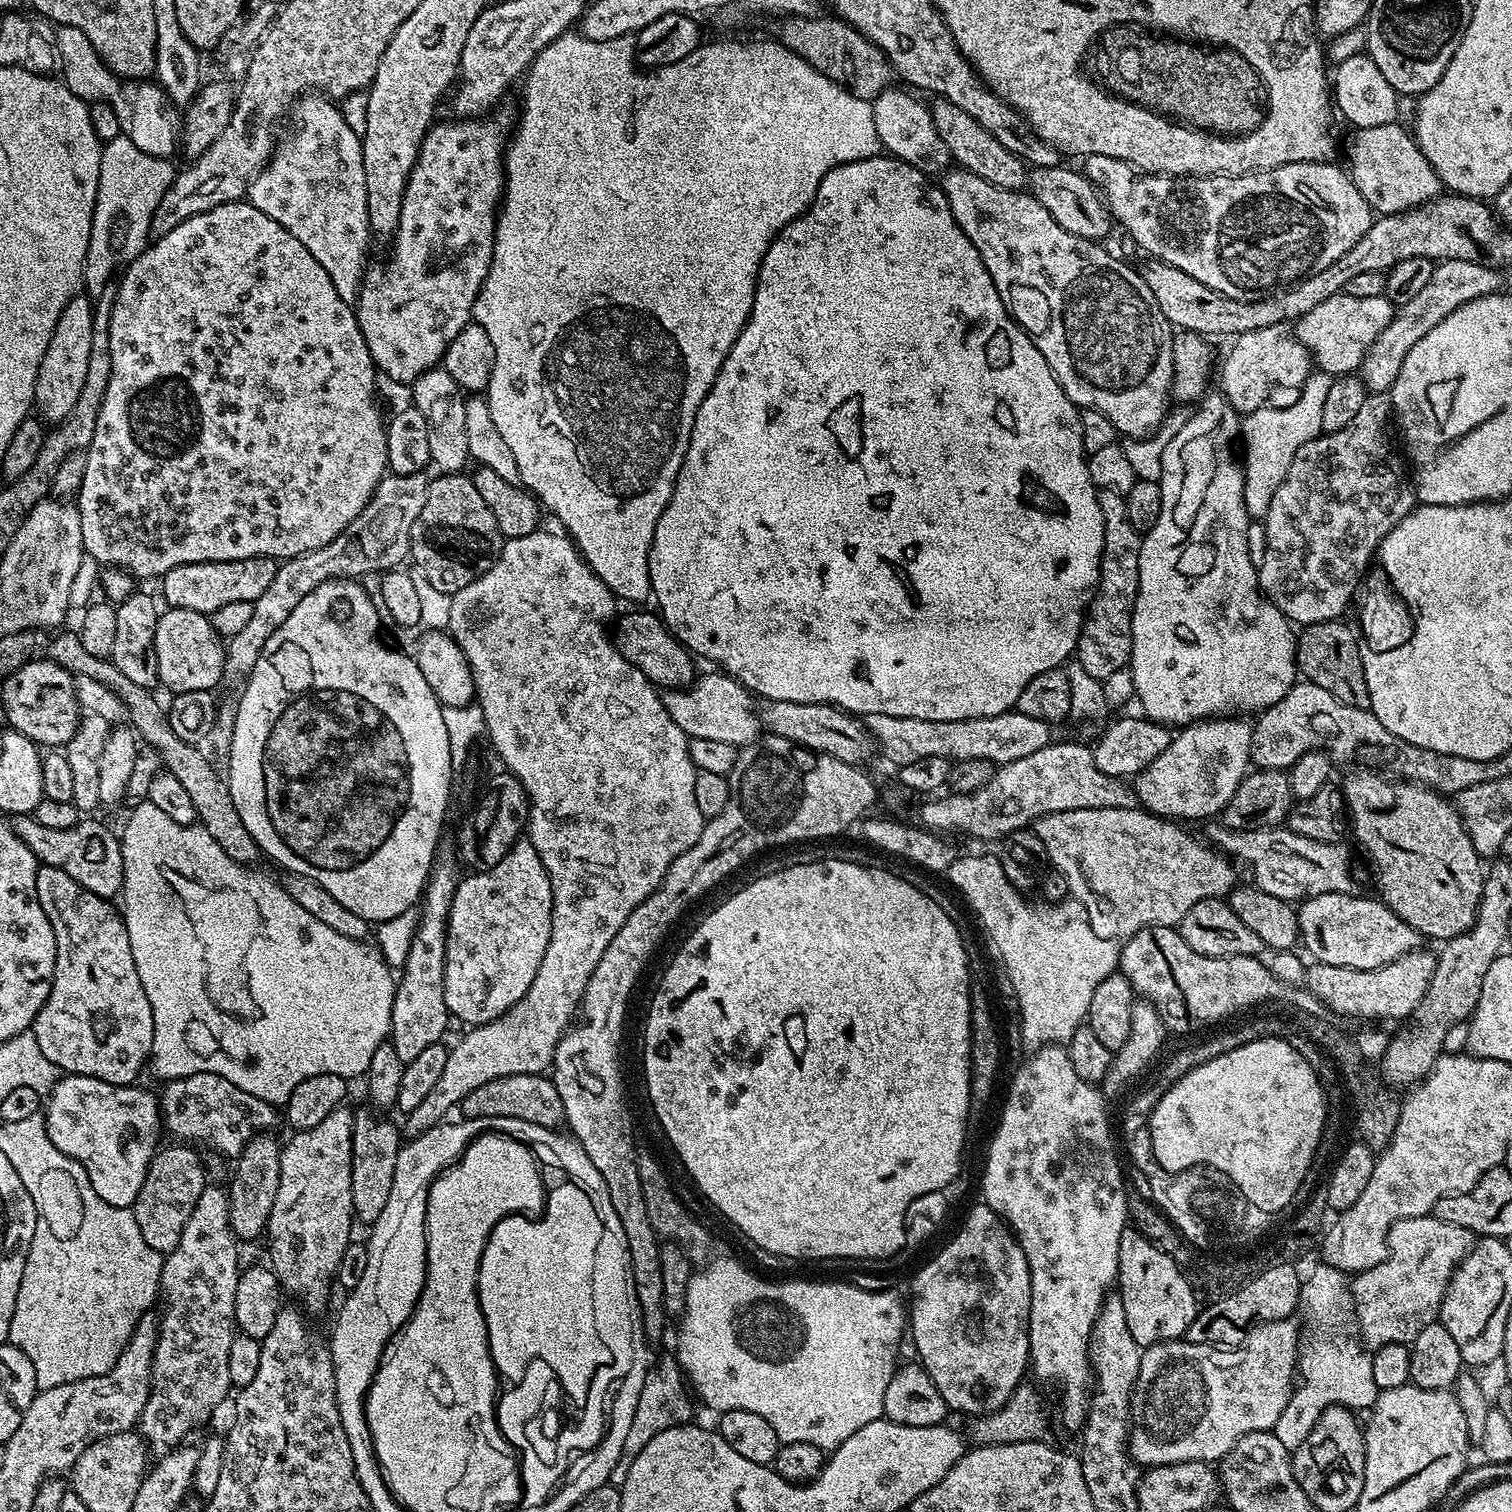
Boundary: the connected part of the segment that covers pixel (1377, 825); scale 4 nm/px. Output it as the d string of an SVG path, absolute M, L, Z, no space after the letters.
M1368 766L1359 767L1345 778L1342 791L1347 815L1352 815L1352 824L1356 827L1356 840L1372 867L1379 899L1421 937L1447 942L1470 930L1479 910L1480 898L1475 892L1483 886L1486 868L1480 865L1482 857L1474 850L1474 842L1470 842L1470 834L1455 803L1433 788L1393 778Z

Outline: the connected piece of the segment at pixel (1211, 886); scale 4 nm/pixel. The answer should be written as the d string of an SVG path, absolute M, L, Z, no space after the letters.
M1136 806L1058 811L1044 815L1032 826L1047 848L1049 863L1064 874L1069 895L1086 910L1094 934L1115 941L1158 925L1175 927L1192 906L1200 901L1227 897L1237 885L1232 862L1223 853L1196 841L1182 828L1185 827L1175 821Z

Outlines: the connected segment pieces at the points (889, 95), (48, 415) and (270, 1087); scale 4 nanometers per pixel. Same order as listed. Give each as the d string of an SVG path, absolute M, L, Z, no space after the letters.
M897 86L888 87L885 92L878 94L876 100L871 101L872 113L874 114L874 127L878 129L880 147L887 155L902 161L904 164L914 166L919 172L925 174L943 173L949 167L950 157L946 150L946 142L938 134L938 130L932 121L932 114L927 103L923 104L920 100L915 100L911 96L911 91L902 92Z
M77 294L68 303L66 310L62 310L62 314L58 318L58 326L54 326L50 346L46 346L46 354L38 366L38 378L34 386L34 408L38 413L39 419L49 425L55 426L59 424L60 421L67 418L70 410L74 410L74 406L78 402L78 394L82 390L82 382L86 382L86 362L90 358L90 333L94 331L93 307L93 301L84 294Z
M140 802L140 805L129 814L128 825L125 826L124 832L122 831L120 849L122 850L122 862L124 863L124 886L122 889L124 925L130 934L130 954L134 954L134 966L138 970L138 978L142 982L142 990L146 990L146 998L150 998L150 1010L154 1014L154 1042L152 1043L152 1054L150 1057L150 1072L152 1068L153 1074L161 1076L161 1081L164 1082L177 1080L183 1076L202 1074L203 1072L208 1073L209 1077L212 1078L221 1076L226 1083L233 1084L233 1089L236 1092L244 1092L251 1099L273 1106L287 1105L294 1086L298 1086L298 1082L306 1082L306 1078L314 1078L314 1074L338 1074L345 1078L353 1078L352 1076L363 1077L367 1073L370 1066L370 1058L374 1058L374 1050L378 1050L378 1046L385 1043L391 1033L393 1000L396 997L395 975L391 966L381 956L378 947L364 940L355 940L354 938L346 937L345 934L338 934L337 930L332 930L330 926L326 926L325 923L314 918L313 914L304 910L297 902L294 902L280 882L272 881L268 877L263 876L262 873L255 872L257 870L255 867L234 862L234 858L230 858L230 854L226 854L226 850L222 850L222 846L218 846L218 842L214 842L214 838L210 838L208 831L200 827L199 823L180 825L173 818L170 818L169 815L164 814L158 806L149 802Z

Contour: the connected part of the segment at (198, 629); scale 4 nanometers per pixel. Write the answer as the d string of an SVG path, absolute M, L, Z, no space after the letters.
M165 607L161 611L154 630L154 650L158 658L160 684L169 688L169 693L212 692L216 683L224 680L225 641L214 630L211 619L198 610Z

